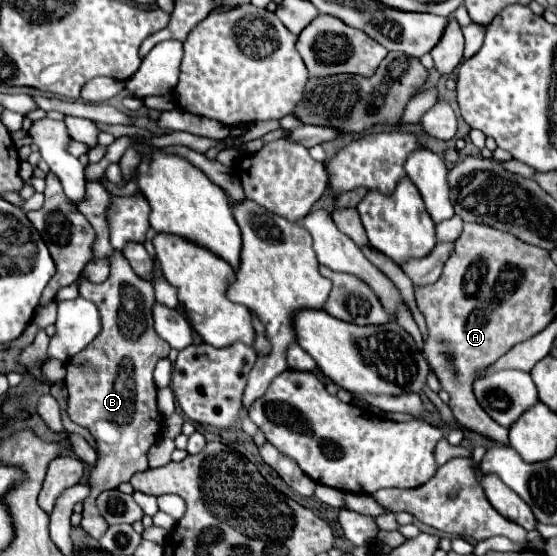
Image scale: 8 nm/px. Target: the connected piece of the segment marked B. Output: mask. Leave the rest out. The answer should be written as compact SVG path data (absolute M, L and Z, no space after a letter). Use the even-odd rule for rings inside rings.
M90 181L84 193L84 203L80 203L78 211L94 227L94 259L108 259L110 275L104 283L92 283L84 275L78 279L80 295L92 301L100 311L102 329L96 339L80 351L80 355L74 355L74 359L68 361L64 379L68 389L68 417L80 427L86 427L98 443L98 463L88 479L88 483L92 483L92 493L84 501L82 513L82 529L96 539L100 539L108 527L94 505L100 491L116 489L120 483L130 481L134 473L148 469L146 453L162 433L162 415L156 409L156 385L152 381L152 371L156 361L170 353L168 343L156 335L152 325L152 285L134 275L122 251L110 249L108 225L104 219L108 203L110 195L104 185L100 181Z

